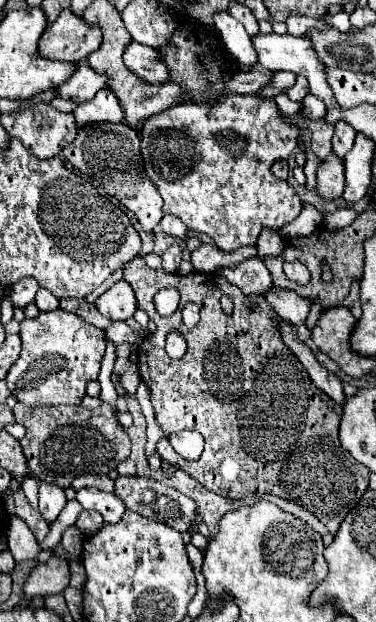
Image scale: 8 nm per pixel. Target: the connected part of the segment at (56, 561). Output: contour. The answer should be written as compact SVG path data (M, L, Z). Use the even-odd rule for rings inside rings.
M51 557L47 563L39 563L33 567L29 573L23 593L25 597L47 597L55 593L63 593L63 589L69 585L71 573L69 573L69 563L59 557Z

